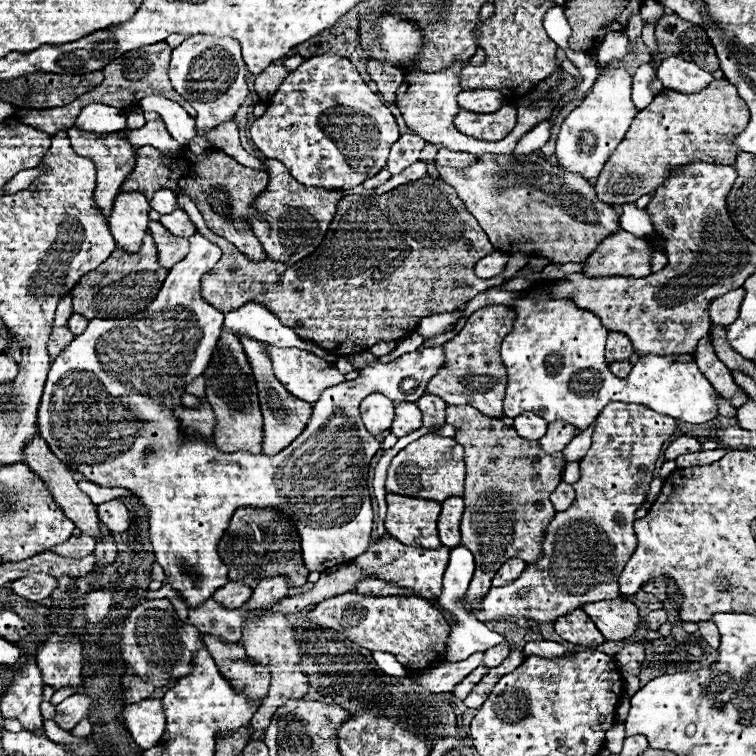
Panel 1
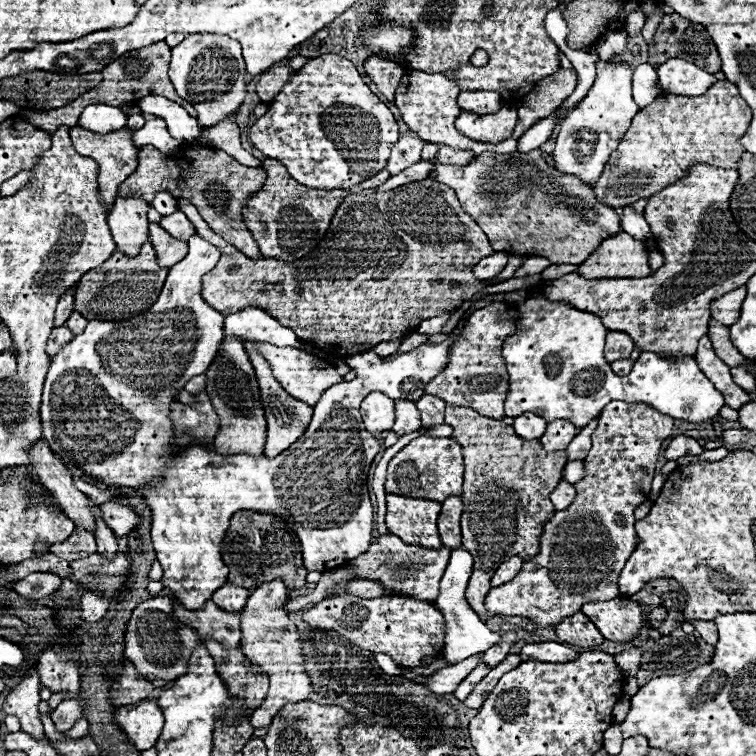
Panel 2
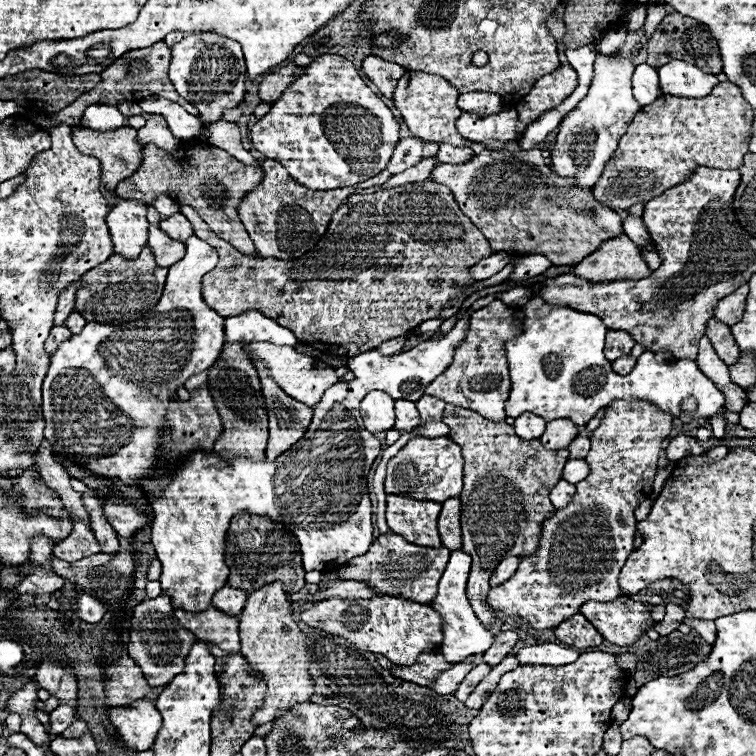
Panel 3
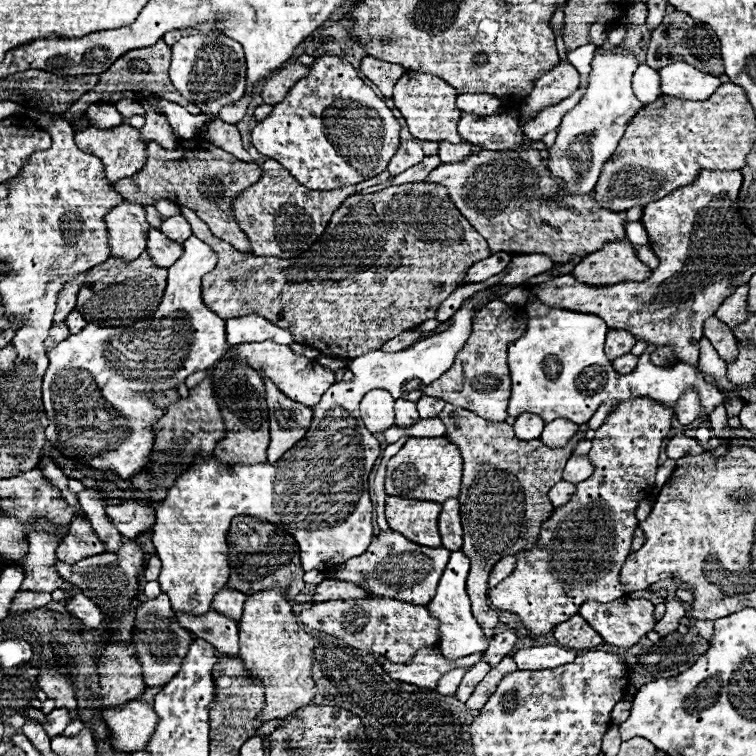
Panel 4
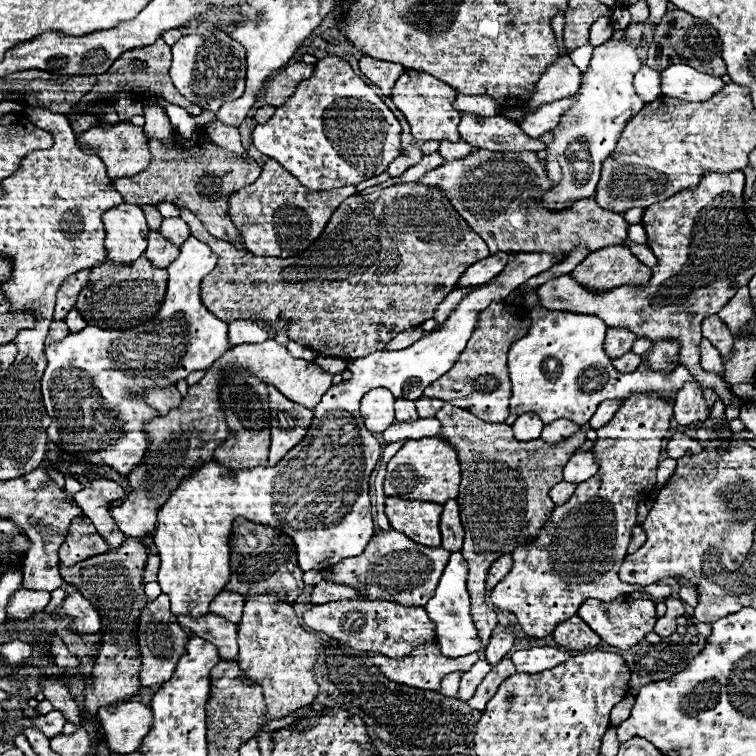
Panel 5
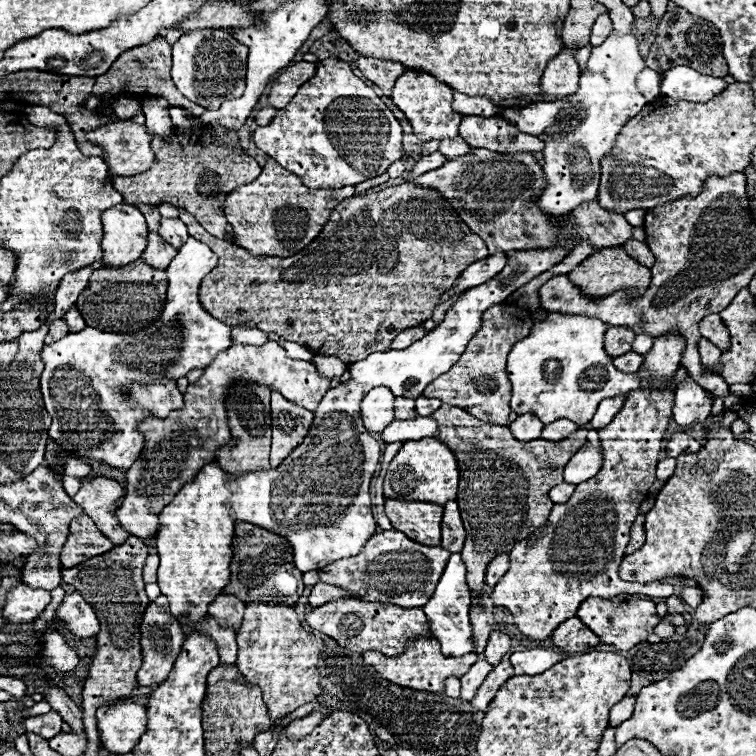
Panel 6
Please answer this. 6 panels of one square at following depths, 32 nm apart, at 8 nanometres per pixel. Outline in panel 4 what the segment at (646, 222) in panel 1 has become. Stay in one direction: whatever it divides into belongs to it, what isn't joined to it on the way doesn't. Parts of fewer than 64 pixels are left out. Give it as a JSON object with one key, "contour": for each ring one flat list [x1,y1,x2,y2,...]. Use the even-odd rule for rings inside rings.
{"contour":[[626,222,626,238,638,246,648,244,648,234,646,234,642,222]]}

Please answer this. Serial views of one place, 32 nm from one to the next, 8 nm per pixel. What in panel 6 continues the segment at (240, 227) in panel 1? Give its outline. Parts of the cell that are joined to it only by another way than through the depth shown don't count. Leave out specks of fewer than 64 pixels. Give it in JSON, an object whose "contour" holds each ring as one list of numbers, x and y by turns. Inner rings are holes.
{"contour":[[186,112,190,118,190,132,182,132,180,128,172,128,172,132,166,138,154,136,152,148,156,154,156,162,148,172,136,174,136,176,114,176,112,184,114,188,124,196,126,202,132,204,172,204,176,208,188,210,212,236,224,240,232,240,232,228,224,218,224,198,230,194,236,186,252,182,262,168,258,162,236,150,228,148,214,140,212,126,202,124,194,114]]}

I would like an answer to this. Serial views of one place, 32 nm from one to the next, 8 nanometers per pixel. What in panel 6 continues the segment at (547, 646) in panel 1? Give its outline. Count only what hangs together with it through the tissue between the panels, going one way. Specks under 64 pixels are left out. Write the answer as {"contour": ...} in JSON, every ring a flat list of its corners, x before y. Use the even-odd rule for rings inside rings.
{"contour":[[532,648,526,652,514,652,510,656,510,662,514,666,514,672,520,676,536,676,548,670,548,666,554,666,556,662,564,660,564,654,558,654,556,650,544,650,544,648]]}

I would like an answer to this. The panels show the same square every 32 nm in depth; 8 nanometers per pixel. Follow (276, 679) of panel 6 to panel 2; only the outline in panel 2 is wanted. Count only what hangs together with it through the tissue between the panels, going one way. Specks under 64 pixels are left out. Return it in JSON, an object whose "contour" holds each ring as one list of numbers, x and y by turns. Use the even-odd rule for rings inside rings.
{"contour":[[272,580,272,582,264,582,260,584,252,596,246,602,246,608,242,612,242,652,244,656,258,666,260,670,264,670,268,674,268,694,264,698,264,704,250,716,250,724,254,728,262,728,268,726,272,722,272,718,290,702,302,702,308,700,310,692,312,692,312,682,310,676,304,670,304,638,300,636,296,624,288,618,288,612,284,610,284,604,288,600,288,590,284,586,282,580]]}

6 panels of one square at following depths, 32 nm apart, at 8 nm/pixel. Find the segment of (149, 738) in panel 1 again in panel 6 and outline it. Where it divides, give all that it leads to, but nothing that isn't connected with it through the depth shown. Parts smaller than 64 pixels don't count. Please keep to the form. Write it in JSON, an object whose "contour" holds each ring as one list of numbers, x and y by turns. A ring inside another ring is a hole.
{"contour":[[116,704,96,710,100,746,112,754,128,754,146,732,146,708,140,704]]}

